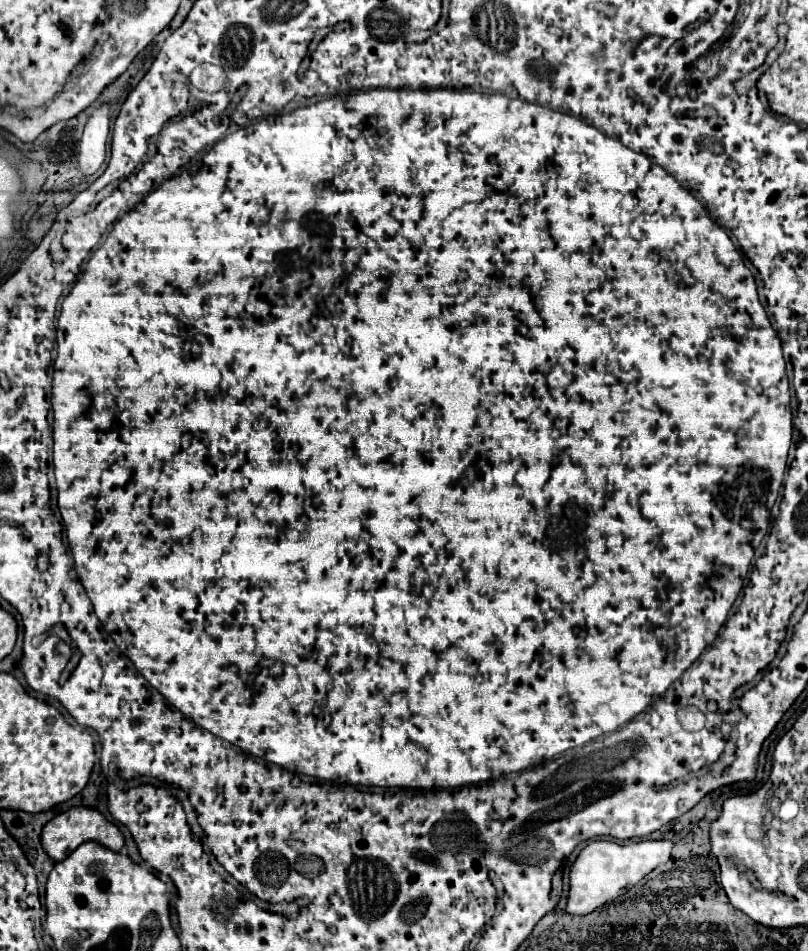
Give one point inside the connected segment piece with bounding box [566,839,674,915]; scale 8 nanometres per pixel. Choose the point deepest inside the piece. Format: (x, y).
(603, 870)

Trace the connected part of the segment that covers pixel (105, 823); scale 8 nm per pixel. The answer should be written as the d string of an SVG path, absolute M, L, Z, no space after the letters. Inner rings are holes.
M86 805L70 807L68 811L56 815L52 821L48 821L44 825L44 829L42 829L42 847L54 861L66 859L80 843L84 843L88 839L98 841L104 847L112 849L112 851L120 851L124 847L124 835L120 833L120 829L112 821L108 821L98 809L86 807Z

